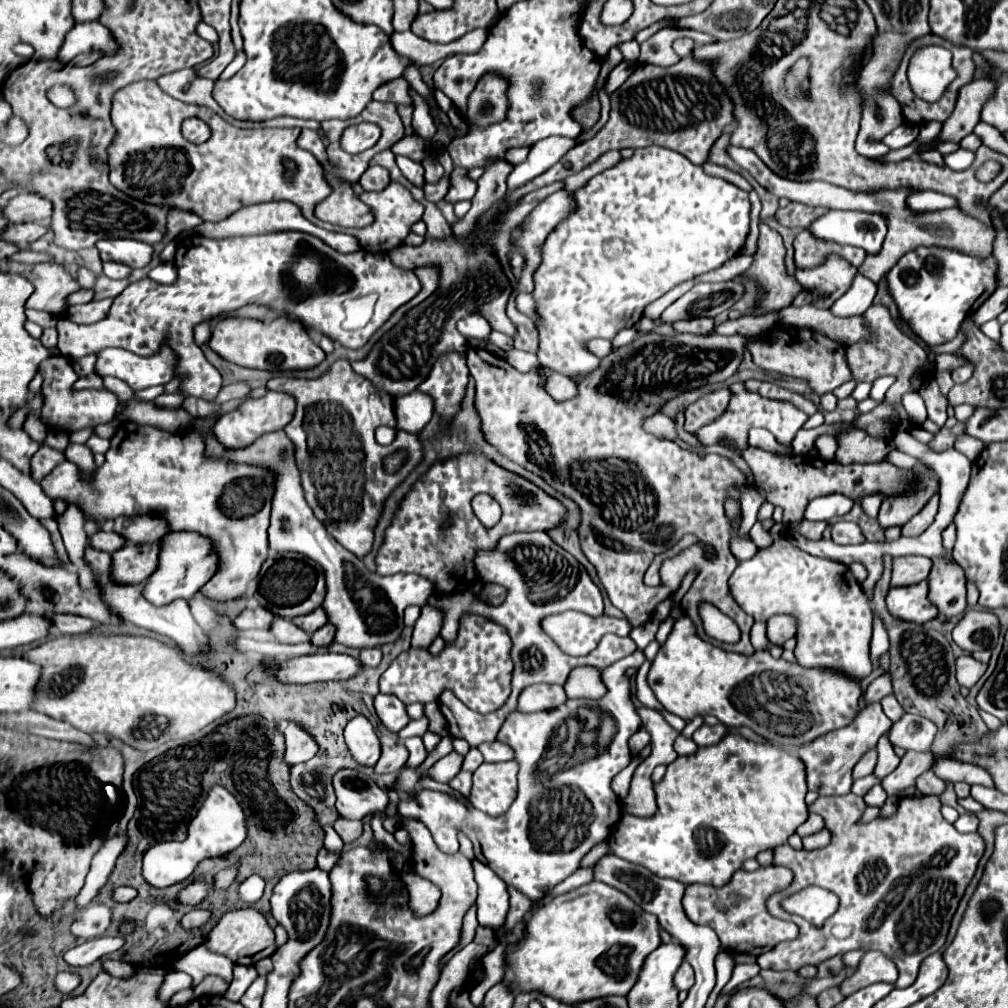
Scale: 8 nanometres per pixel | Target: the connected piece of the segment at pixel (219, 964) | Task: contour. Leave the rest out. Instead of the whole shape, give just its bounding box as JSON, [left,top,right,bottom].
[175,945,233,987]

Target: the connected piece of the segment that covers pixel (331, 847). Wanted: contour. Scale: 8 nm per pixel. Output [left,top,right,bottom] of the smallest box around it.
[323,825,344,853]

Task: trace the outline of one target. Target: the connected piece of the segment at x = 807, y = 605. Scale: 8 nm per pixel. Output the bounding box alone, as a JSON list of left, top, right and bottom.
[729,539,873,679]

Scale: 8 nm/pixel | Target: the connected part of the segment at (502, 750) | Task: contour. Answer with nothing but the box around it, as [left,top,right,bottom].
[479,741,513,763]

